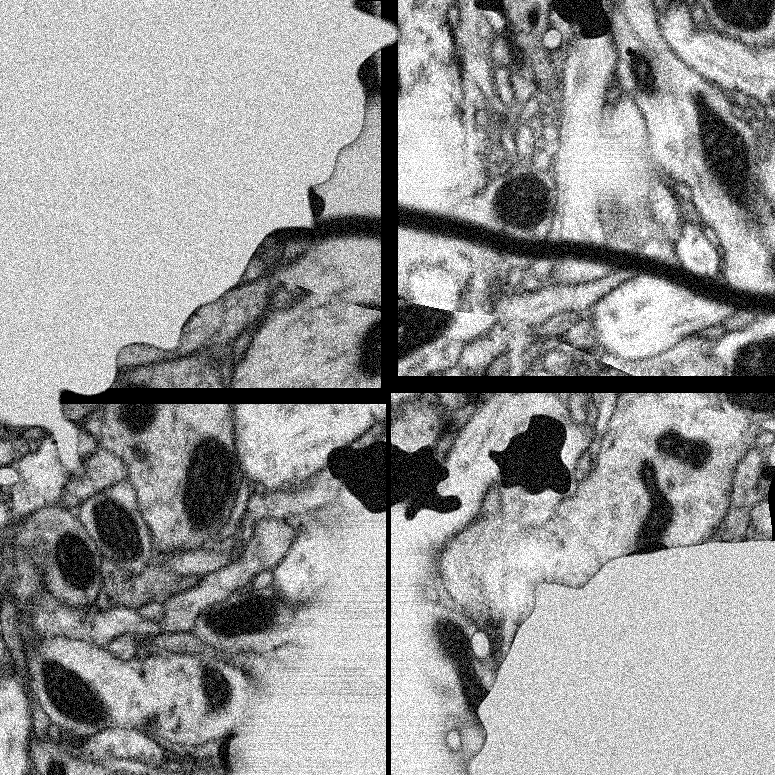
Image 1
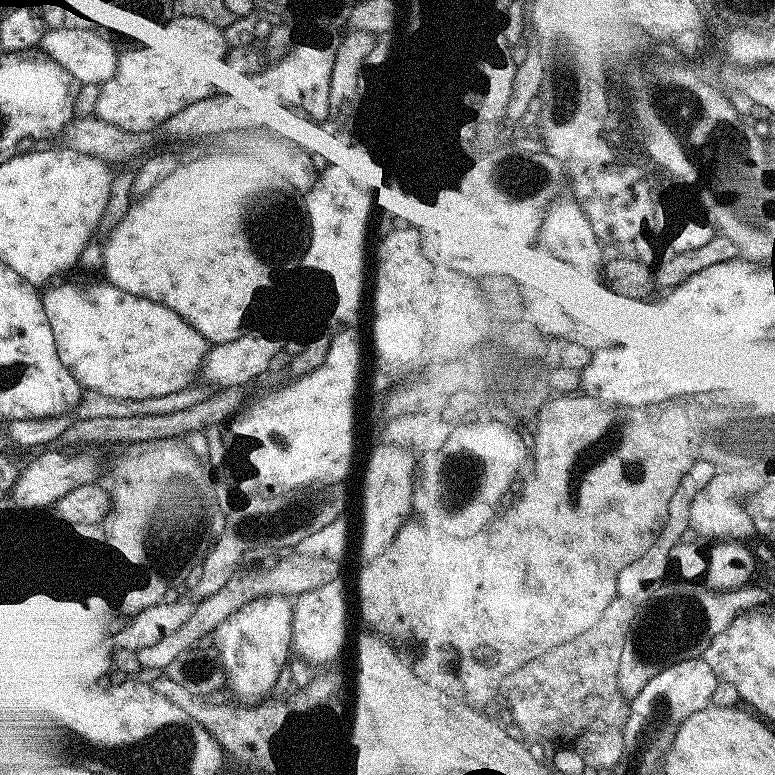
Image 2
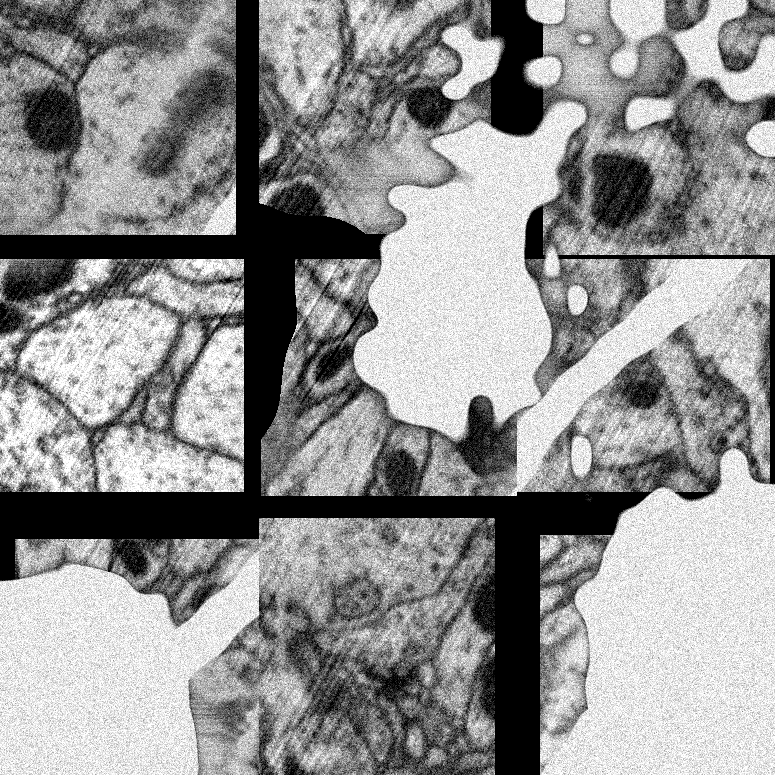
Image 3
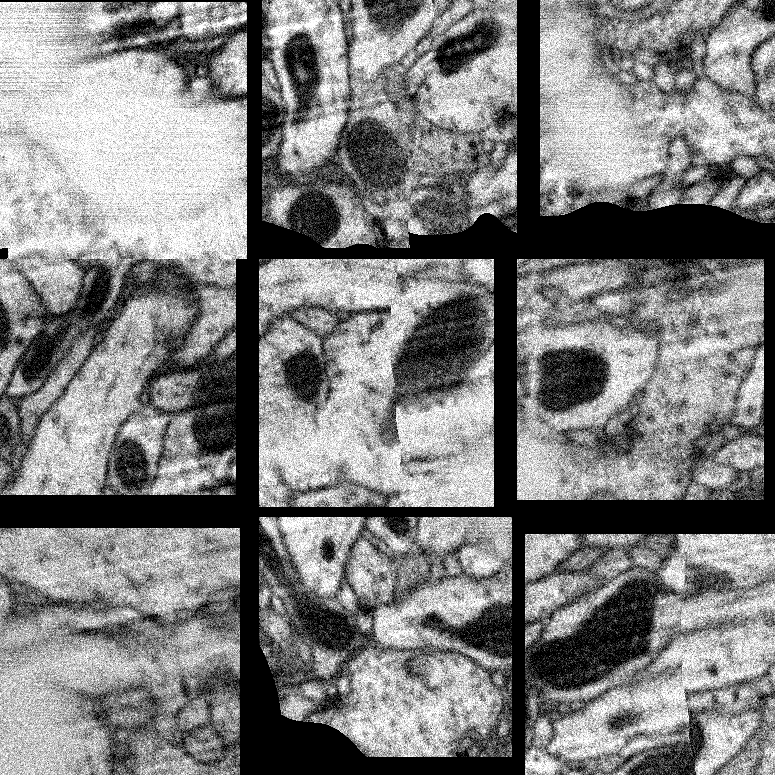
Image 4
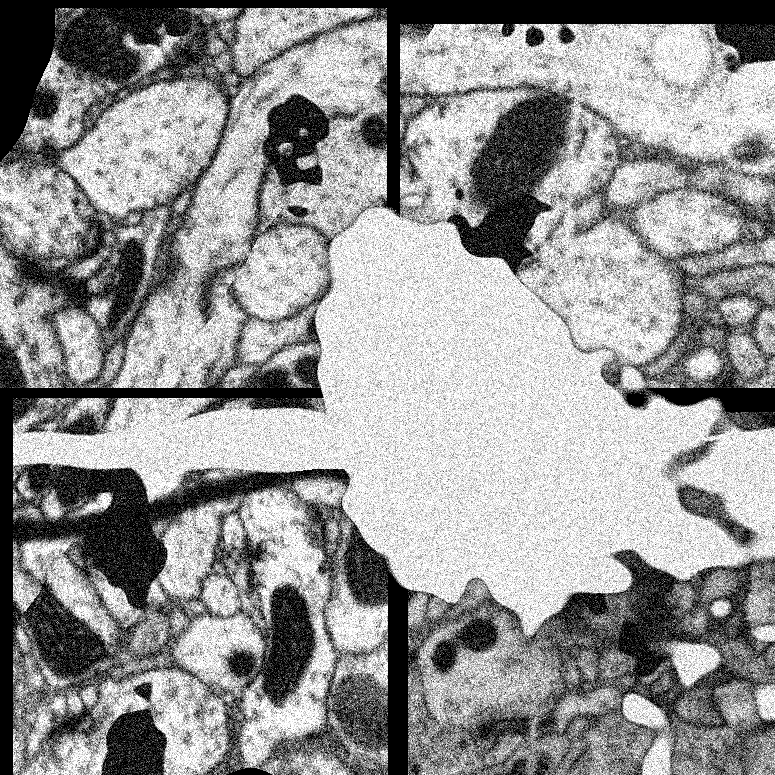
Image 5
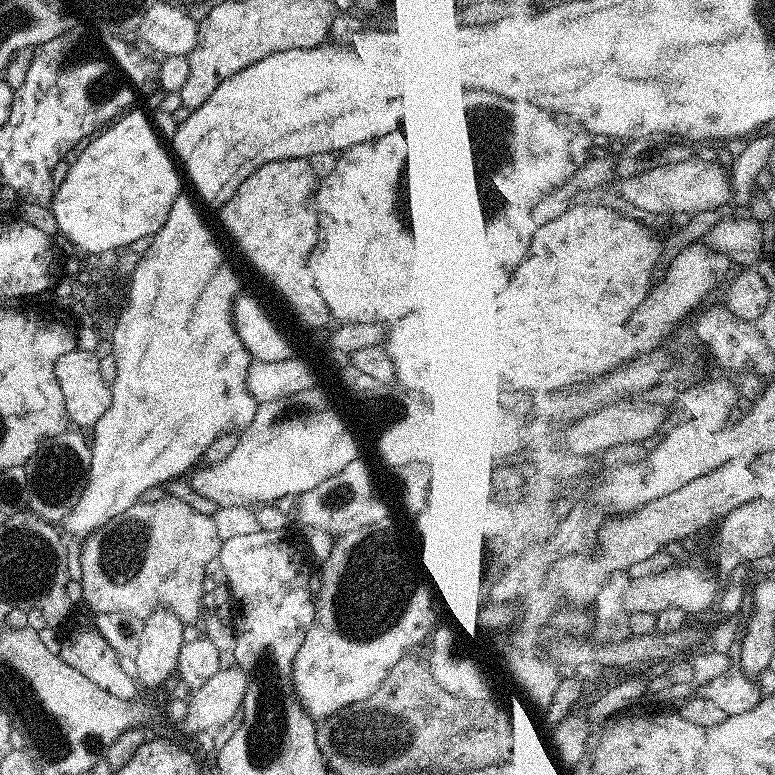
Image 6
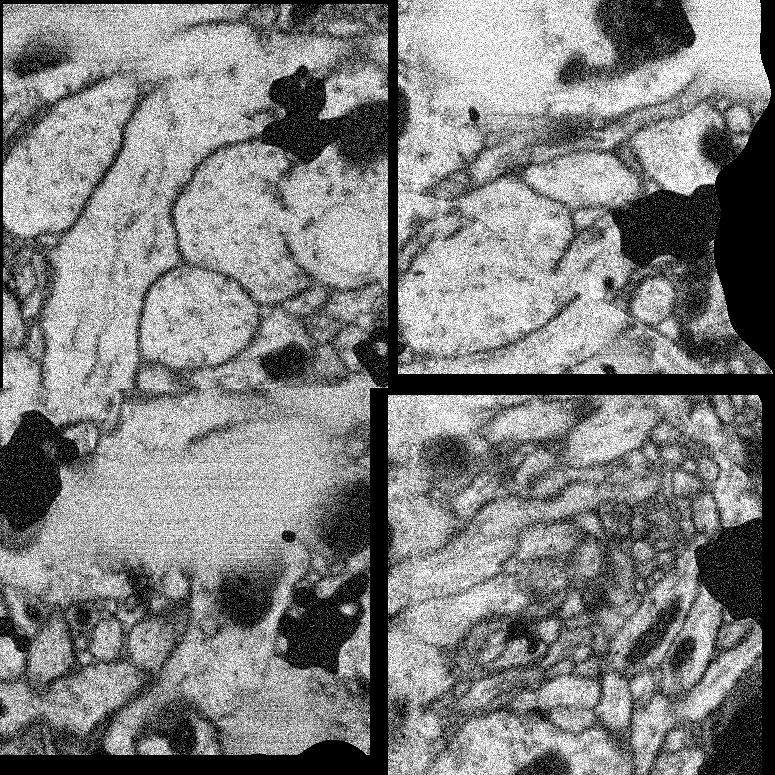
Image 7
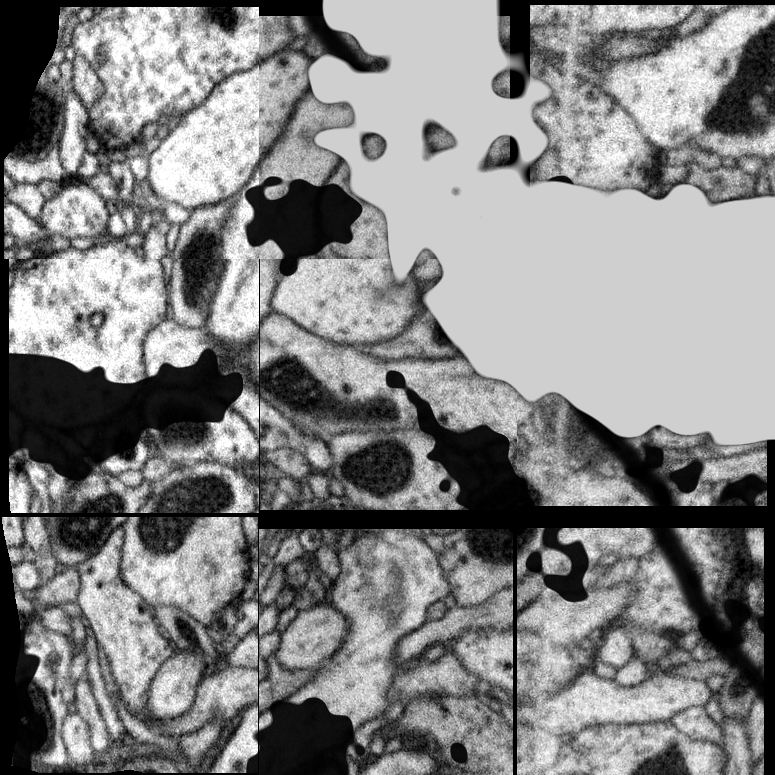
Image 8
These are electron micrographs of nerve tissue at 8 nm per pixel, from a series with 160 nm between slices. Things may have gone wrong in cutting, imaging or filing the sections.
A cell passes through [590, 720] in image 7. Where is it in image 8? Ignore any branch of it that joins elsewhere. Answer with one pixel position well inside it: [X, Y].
[696, 723]

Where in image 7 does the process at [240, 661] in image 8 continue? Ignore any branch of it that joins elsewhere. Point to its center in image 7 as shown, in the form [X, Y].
[106, 638]

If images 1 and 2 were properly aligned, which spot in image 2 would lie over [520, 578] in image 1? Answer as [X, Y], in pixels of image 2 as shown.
[445, 590]

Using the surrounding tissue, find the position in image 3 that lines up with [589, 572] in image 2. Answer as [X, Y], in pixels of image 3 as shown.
[437, 536]

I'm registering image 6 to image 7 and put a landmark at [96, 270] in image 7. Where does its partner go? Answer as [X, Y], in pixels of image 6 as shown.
[185, 274]

